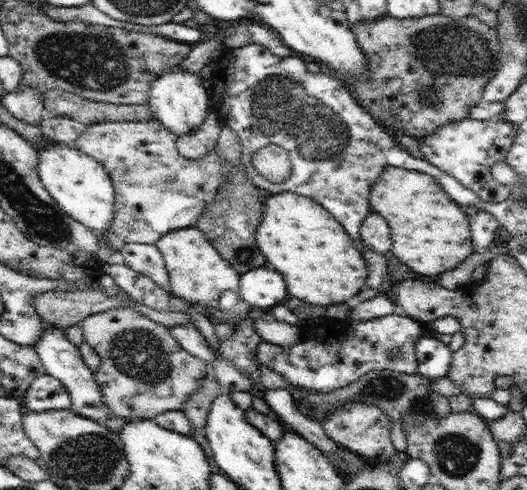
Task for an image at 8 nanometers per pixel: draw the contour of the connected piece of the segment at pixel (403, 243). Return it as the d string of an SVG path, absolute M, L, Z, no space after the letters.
M387 166L372 185L369 203L372 212L386 218L392 230L394 256L406 262L414 273L427 277L442 275L476 252L466 214L429 174Z

